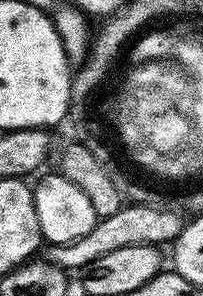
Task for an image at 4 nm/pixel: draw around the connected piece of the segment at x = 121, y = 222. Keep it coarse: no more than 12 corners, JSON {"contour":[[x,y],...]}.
{"contour":[[124,204],[82,240],[43,247],[51,265],[79,272],[106,252],[175,242],[175,210]]}

